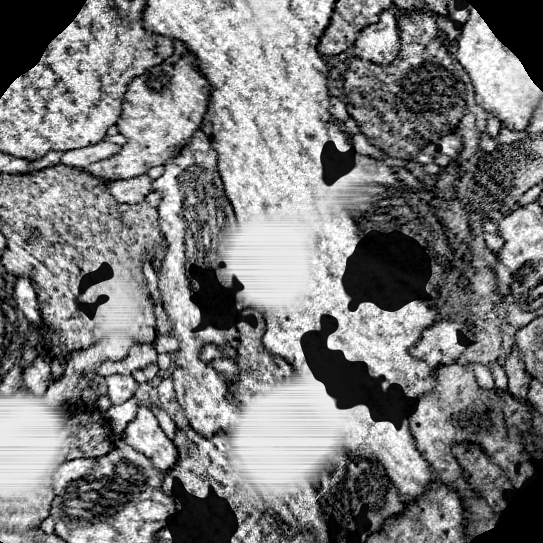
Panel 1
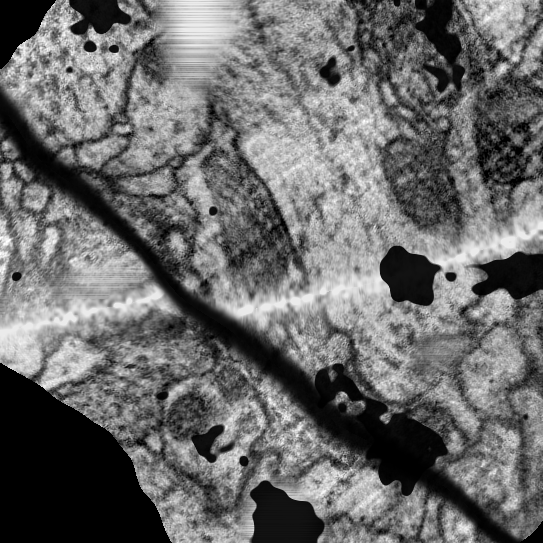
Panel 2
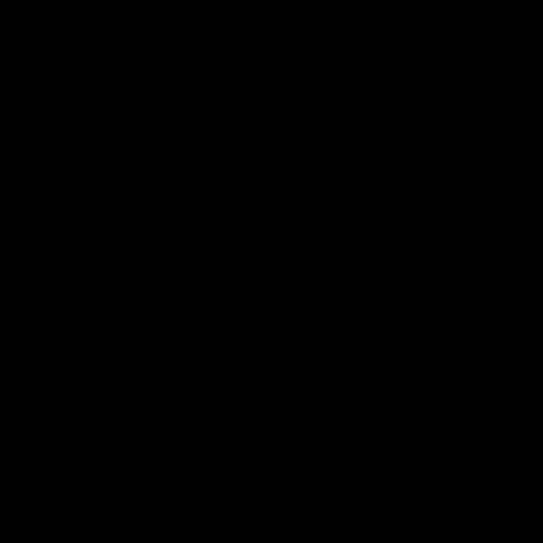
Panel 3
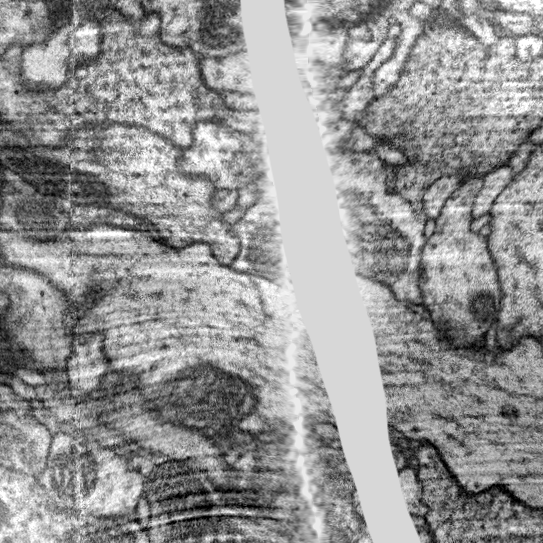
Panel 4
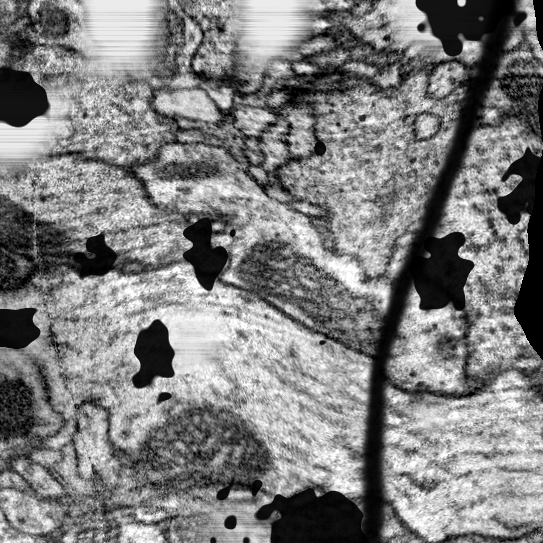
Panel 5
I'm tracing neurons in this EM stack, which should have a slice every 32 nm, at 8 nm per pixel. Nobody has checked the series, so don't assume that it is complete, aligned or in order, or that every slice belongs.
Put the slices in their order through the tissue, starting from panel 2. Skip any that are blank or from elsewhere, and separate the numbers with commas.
2, 4, 1, 5

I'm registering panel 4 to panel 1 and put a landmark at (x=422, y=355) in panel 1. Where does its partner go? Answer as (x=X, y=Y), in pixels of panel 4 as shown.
(x=90, y=346)

